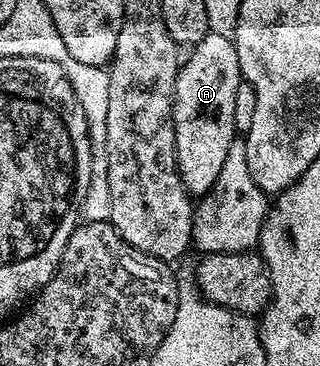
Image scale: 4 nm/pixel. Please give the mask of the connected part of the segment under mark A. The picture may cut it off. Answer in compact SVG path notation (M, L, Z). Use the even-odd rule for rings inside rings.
M213 32L208 33L204 36L204 40L197 42L187 54L190 55L187 58L185 55L184 61L178 68L178 75L174 81L174 100L170 107L170 121L174 123L174 161L176 163L178 179L182 182L182 189L186 191L187 195L195 196L194 194L202 194L202 196L206 196L213 190L216 180L220 176L220 168L224 168L224 160L228 160L228 156L232 152L233 146L230 145L234 142L234 117L238 114L238 85L243 85L244 79L242 69L238 63L238 57L236 56L236 48L231 39Z

